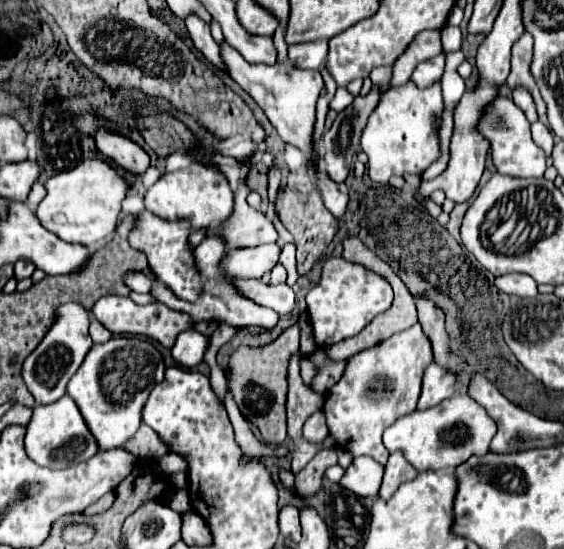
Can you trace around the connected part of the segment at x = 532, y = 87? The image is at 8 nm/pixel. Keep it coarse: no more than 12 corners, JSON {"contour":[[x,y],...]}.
{"contour":[[524,33],[512,47],[510,91],[528,89],[546,121],[546,105],[530,75],[532,37]]}

